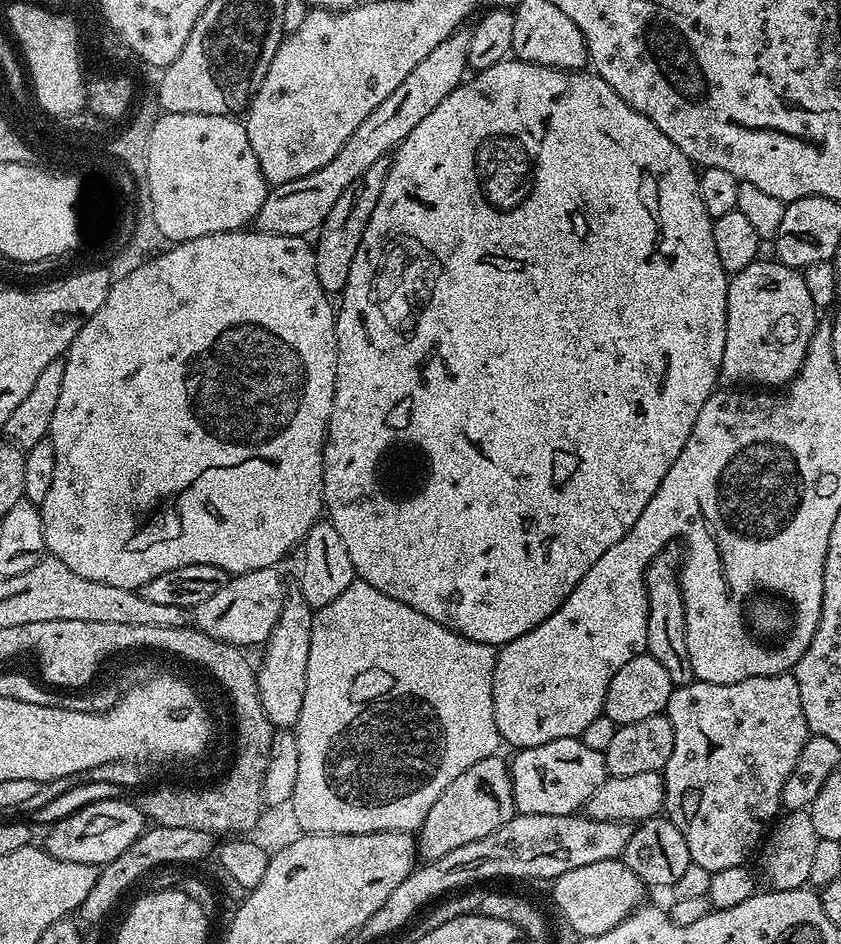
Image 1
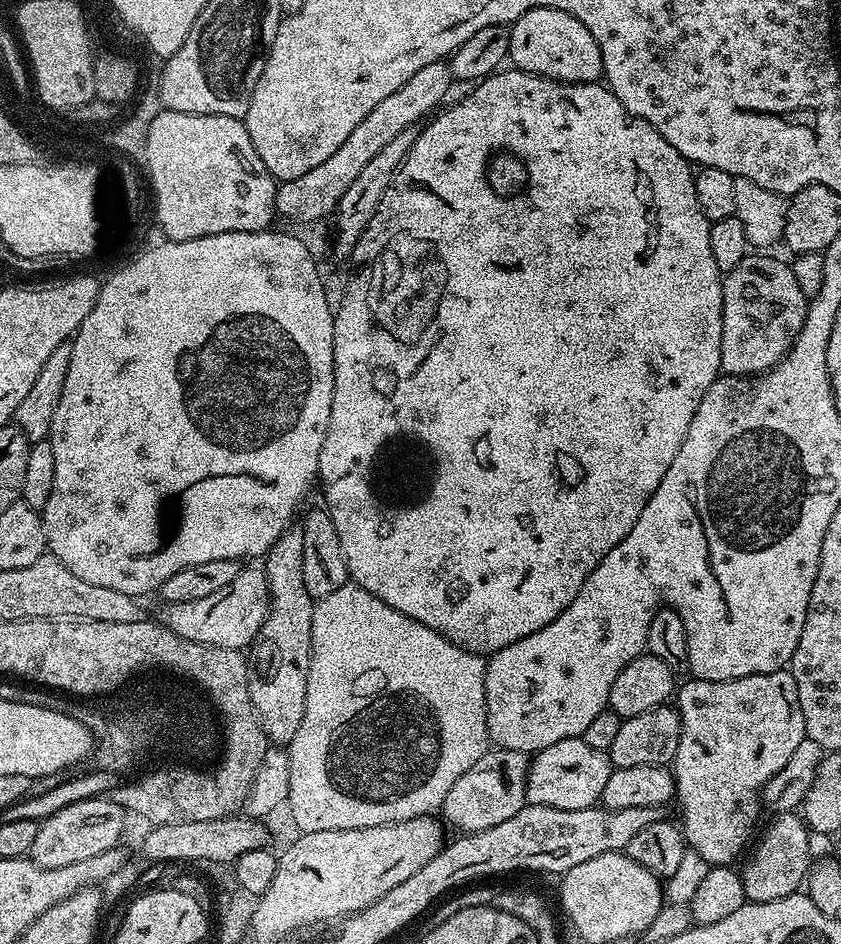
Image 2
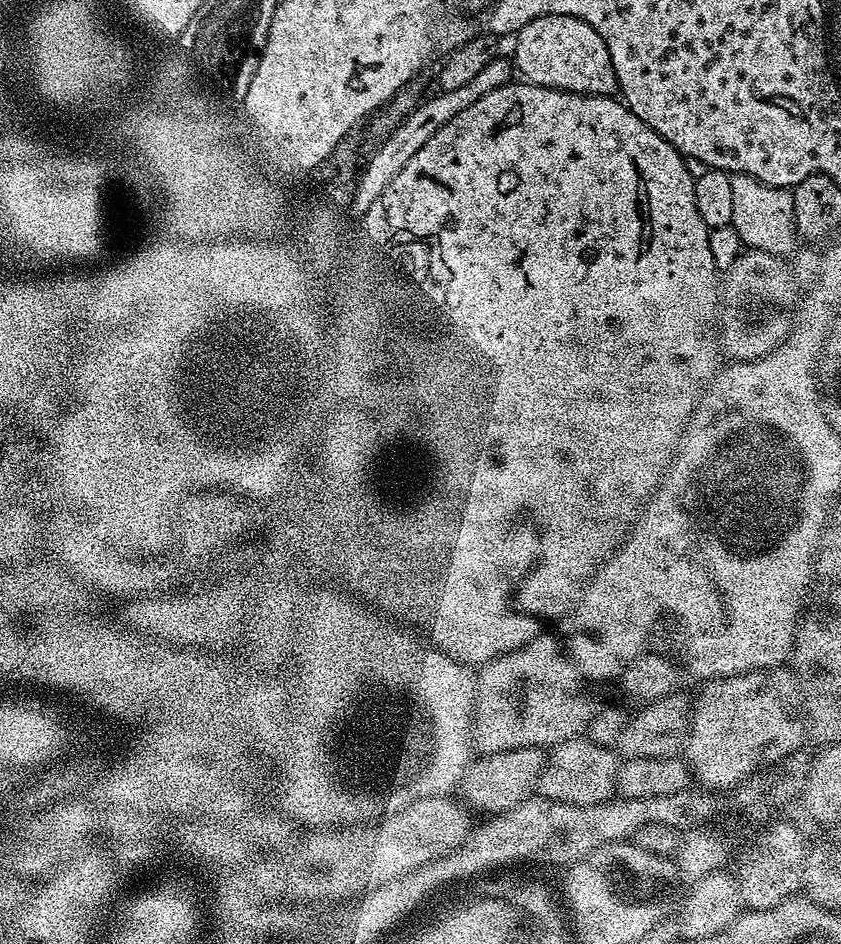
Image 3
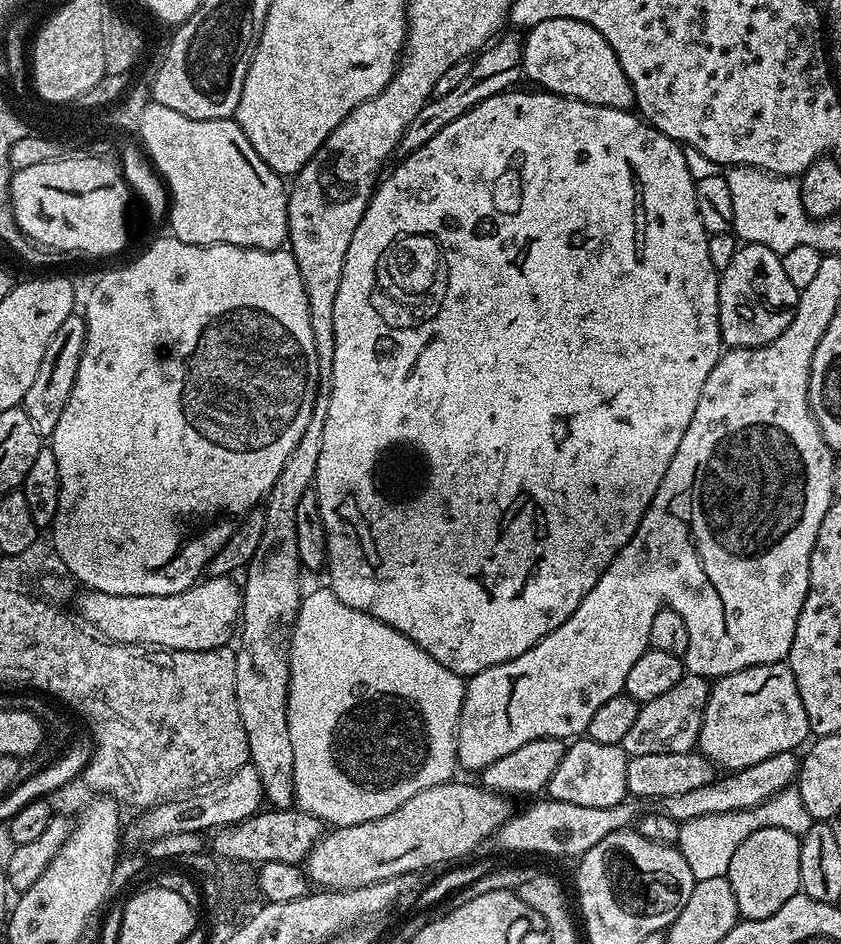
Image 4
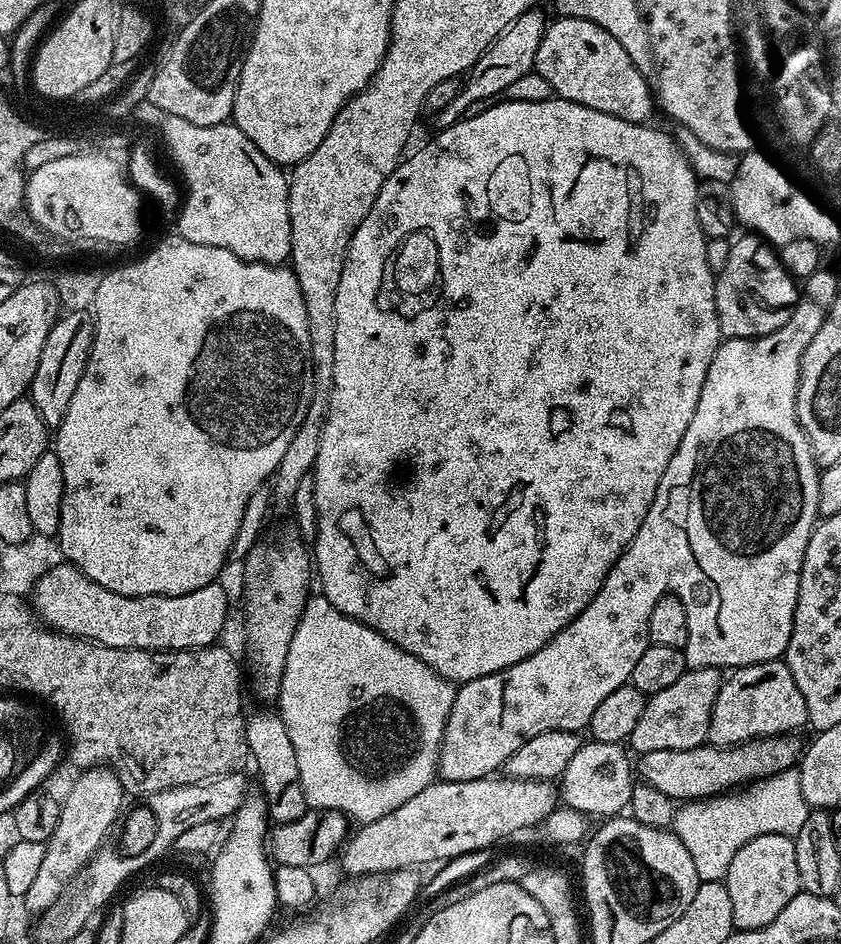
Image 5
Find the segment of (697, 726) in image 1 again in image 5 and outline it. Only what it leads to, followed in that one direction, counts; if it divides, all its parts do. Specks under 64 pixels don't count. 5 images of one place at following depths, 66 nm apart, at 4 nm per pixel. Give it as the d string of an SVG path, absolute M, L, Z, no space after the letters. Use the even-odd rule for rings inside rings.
M783 659L767 660L761 664L737 668L725 679L710 714L707 743L718 748L732 748L736 744L745 744L747 740L760 740L764 736L792 734L797 731L795 728L807 724L806 698L802 698L802 690L798 690L794 674L790 674Z

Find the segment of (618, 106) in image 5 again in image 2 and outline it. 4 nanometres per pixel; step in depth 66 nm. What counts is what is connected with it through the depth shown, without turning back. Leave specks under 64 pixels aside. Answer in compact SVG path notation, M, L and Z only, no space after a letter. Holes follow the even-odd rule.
M535 8L522 14L510 26L510 50L508 60L519 71L535 76L544 76L548 80L561 80L564 84L594 84L604 75L602 50L594 42L594 34L578 22L566 10L553 8Z

